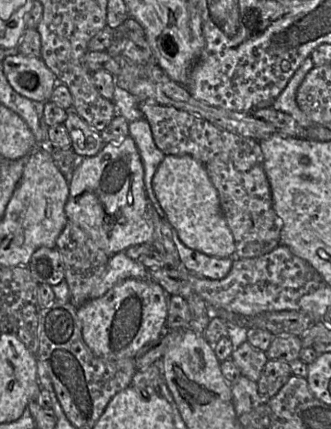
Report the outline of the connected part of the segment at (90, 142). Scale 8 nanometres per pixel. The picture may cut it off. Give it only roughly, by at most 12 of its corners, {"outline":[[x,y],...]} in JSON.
{"outline":[[73,108],[65,111],[64,126],[74,153],[82,158],[104,146]]}

